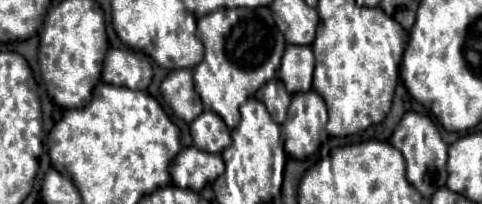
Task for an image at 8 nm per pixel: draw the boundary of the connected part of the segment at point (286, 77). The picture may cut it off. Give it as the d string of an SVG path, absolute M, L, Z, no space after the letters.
M286 46L280 80L284 82L290 94L312 90L312 72L314 72L314 54L310 46Z

